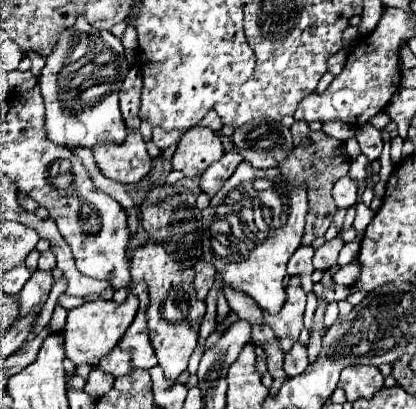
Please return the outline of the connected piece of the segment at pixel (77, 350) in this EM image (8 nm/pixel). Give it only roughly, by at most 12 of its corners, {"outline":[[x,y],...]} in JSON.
{"outline":[[89,300],[69,310],[65,354],[97,364],[123,338],[139,310]]}

